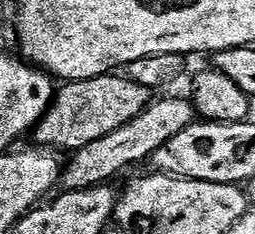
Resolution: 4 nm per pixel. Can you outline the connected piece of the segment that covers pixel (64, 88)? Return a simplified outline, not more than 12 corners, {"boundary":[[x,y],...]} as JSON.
{"boundary":[[125,75],[63,84],[37,144],[77,151],[136,119],[152,93]]}

